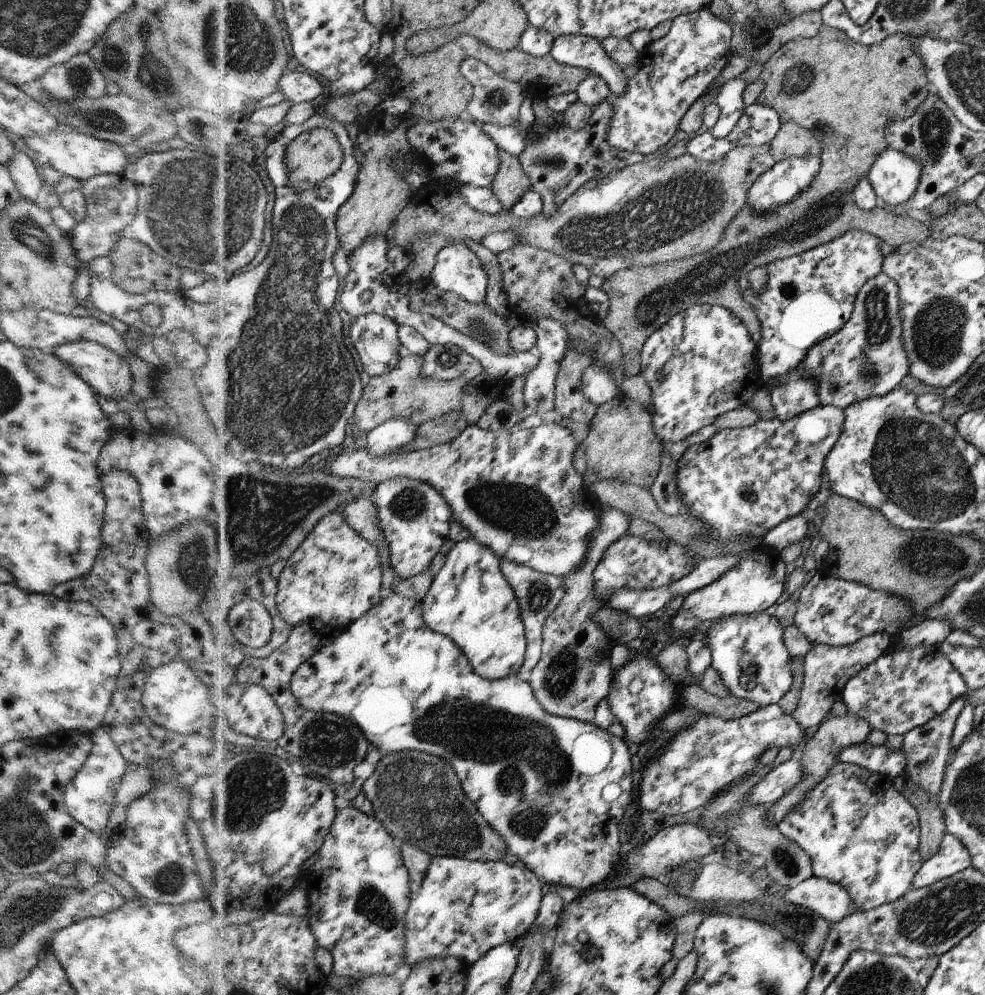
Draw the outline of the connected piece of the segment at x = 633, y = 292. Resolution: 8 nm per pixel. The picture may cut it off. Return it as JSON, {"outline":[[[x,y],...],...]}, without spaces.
{"outline":[[[823,24],[816,36],[798,37],[788,41],[764,62],[764,70],[760,78],[765,82],[765,89],[757,102],[774,108],[782,124],[788,121],[797,122],[822,142],[818,176],[810,182],[811,188],[806,193],[764,217],[757,217],[747,204],[726,226],[719,244],[703,255],[695,254],[690,258],[679,258],[672,262],[658,262],[648,268],[625,268],[605,280],[601,288],[609,296],[610,306],[608,316],[602,324],[619,342],[626,377],[641,372],[641,351],[647,338],[670,321],[676,313],[694,305],[720,305],[734,312],[743,320],[758,348],[763,338],[763,327],[756,310],[742,298],[742,291],[738,286],[738,279],[748,276],[756,266],[764,266],[781,258],[798,255],[820,243],[828,242],[856,229],[878,235],[886,244],[896,247],[909,242],[922,242],[931,236],[929,223],[904,216],[894,217],[883,207],[872,211],[862,210],[855,203],[854,195],[856,186],[863,179],[868,178],[869,171],[872,170],[880,153],[890,146],[887,138],[888,125],[910,118],[933,93],[928,83],[925,62],[915,49],[916,42],[914,37],[898,33],[888,37],[880,45],[868,46],[854,42],[840,29]]]}

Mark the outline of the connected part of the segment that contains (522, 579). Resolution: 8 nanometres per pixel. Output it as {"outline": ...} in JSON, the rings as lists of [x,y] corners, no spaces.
{"outline":[[[503,560],[502,569],[507,577],[507,581],[511,583],[511,586],[514,588],[520,605],[524,605],[523,625],[528,626],[528,658],[524,657],[524,666],[521,666],[519,670],[524,674],[524,672],[532,672],[532,670],[538,666],[542,658],[543,626],[546,624],[546,620],[551,612],[559,605],[567,589],[563,586],[563,581],[560,577],[537,571],[522,563]]]}

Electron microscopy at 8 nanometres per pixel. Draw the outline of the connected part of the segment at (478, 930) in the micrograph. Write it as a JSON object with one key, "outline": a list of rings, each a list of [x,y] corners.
{"outline":[[[435,857],[433,863],[429,869],[426,880],[423,881],[422,886],[419,886],[418,890],[414,891],[411,910],[407,916],[407,947],[409,950],[409,961],[407,966],[404,967],[402,976],[407,976],[413,970],[413,968],[430,957],[441,957],[454,955],[461,958],[465,964],[472,965],[479,960],[480,957],[484,957],[489,951],[495,949],[497,946],[504,943],[514,943],[519,941],[521,936],[527,933],[528,928],[535,922],[536,917],[539,916],[539,908],[542,904],[543,894],[541,888],[544,886],[541,880],[531,870],[528,870],[521,864],[507,864],[502,860],[499,861],[471,861],[470,859],[460,857]]]}

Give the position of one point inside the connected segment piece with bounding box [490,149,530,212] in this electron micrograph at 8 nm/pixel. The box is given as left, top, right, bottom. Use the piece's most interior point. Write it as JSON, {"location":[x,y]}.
{"location":[511,182]}

